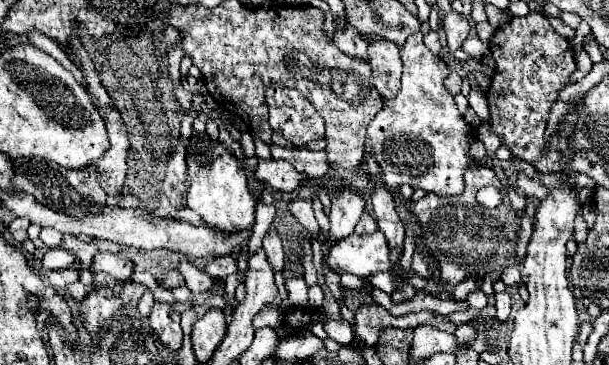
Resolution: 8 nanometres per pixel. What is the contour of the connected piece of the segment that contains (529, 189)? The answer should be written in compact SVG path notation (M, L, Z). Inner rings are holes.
M514 164L514 166L518 168L518 187L521 188L526 195L533 195L539 201L543 200L547 196L547 188L543 186L540 181L528 178L516 164Z

